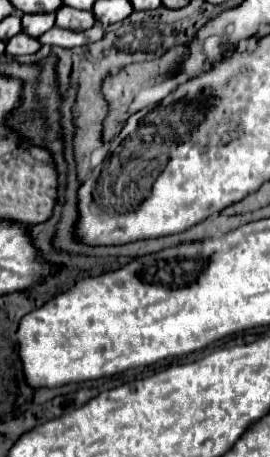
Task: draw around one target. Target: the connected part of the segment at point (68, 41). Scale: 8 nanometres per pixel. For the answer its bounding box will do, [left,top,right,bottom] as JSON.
[39,27,87,47]

